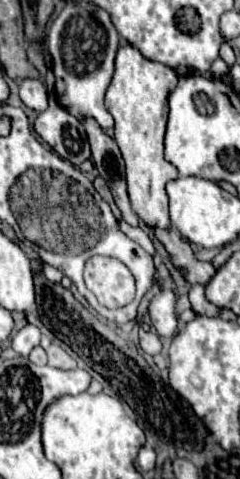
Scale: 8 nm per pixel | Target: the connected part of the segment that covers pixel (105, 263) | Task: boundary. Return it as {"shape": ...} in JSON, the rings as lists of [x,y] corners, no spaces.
{"shape":[[[92,256],[84,268],[84,282],[88,290],[106,308],[120,308],[130,304],[136,294],[132,272],[108,256]]]}

